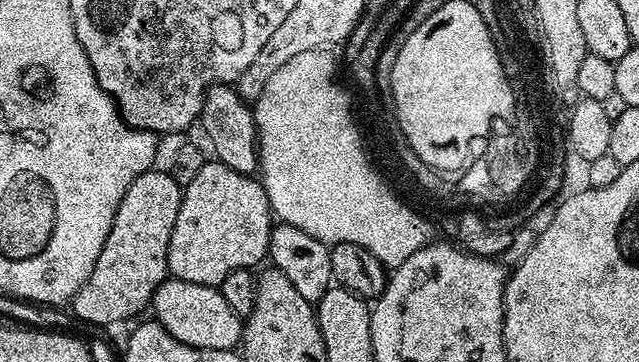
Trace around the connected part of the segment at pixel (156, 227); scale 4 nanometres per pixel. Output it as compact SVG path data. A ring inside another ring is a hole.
M151 169L140 173L132 185L128 185L128 193L120 201L116 209L116 217L112 221L112 229L108 233L108 241L104 241L104 249L100 249L100 257L96 257L96 265L88 277L88 281L75 294L72 300L74 315L86 323L95 323L98 327L106 327L109 323L122 323L133 315L151 306L156 289L168 277L168 245L172 241L172 229L176 225L176 213L180 213L183 184L176 182L169 170Z

